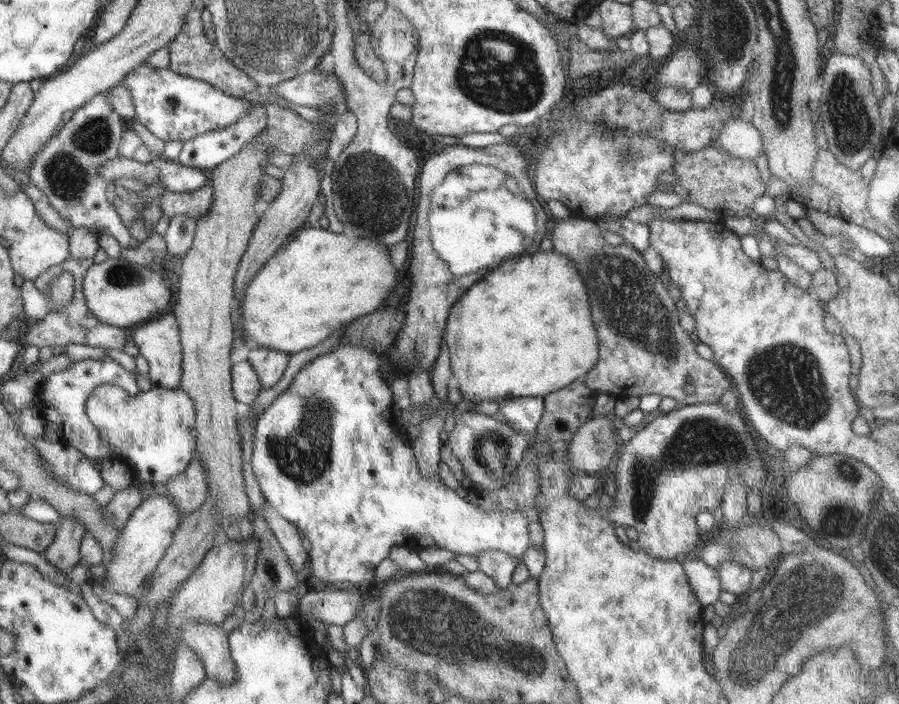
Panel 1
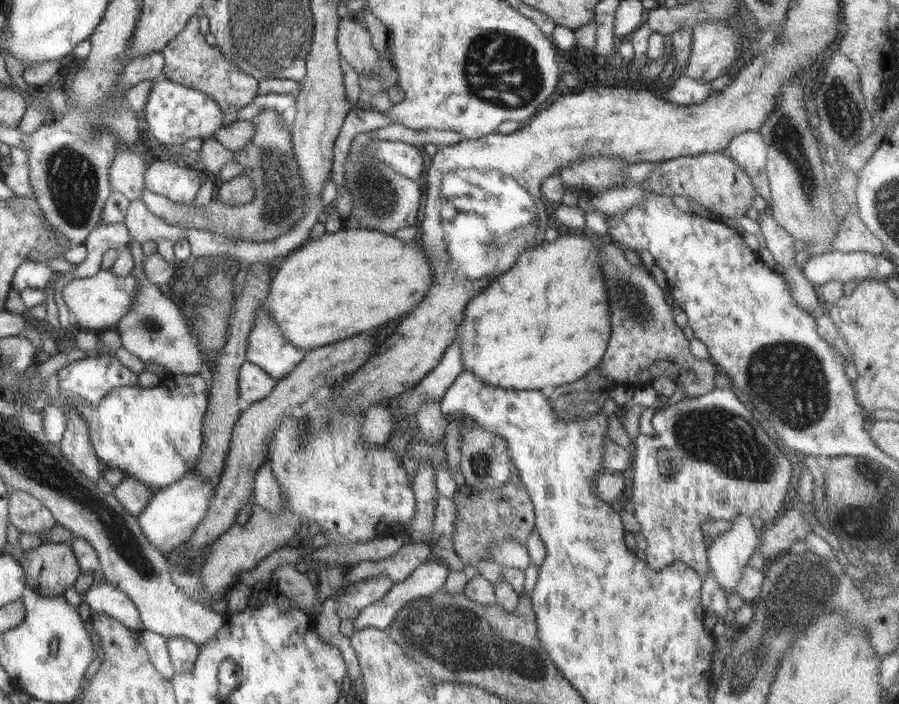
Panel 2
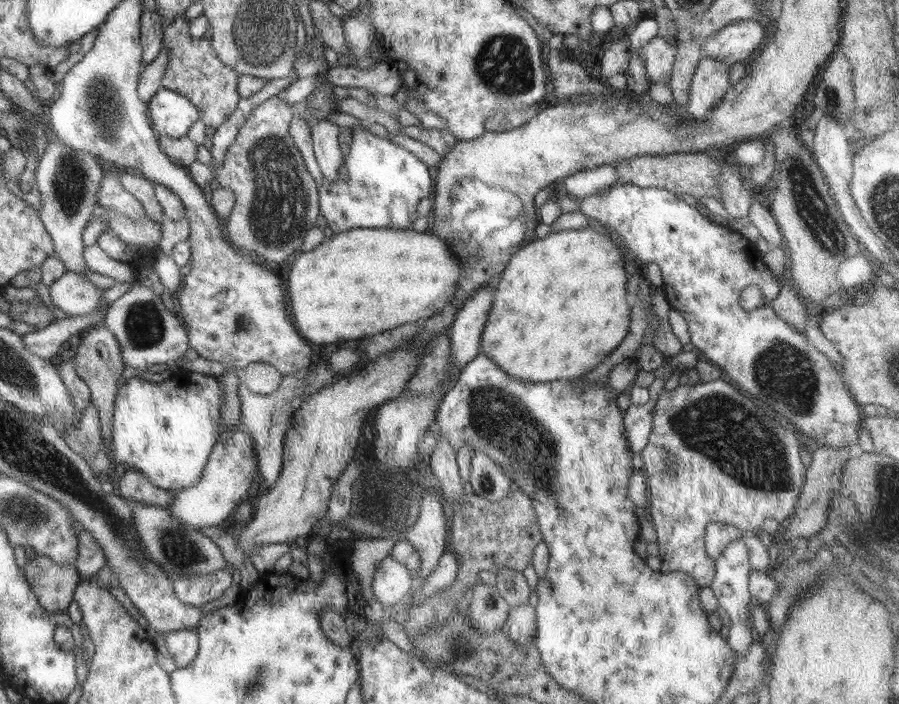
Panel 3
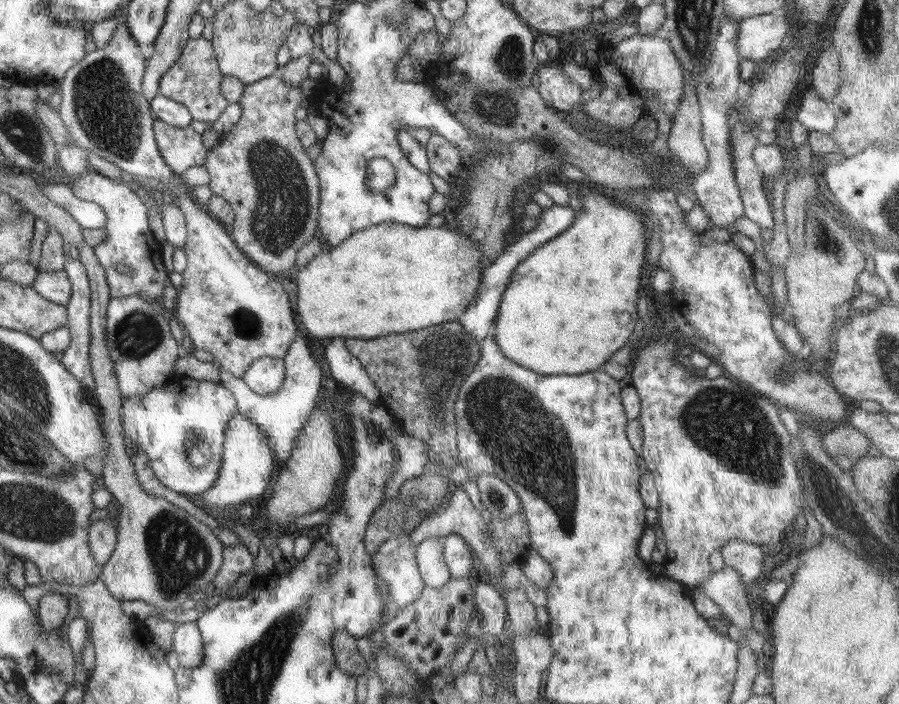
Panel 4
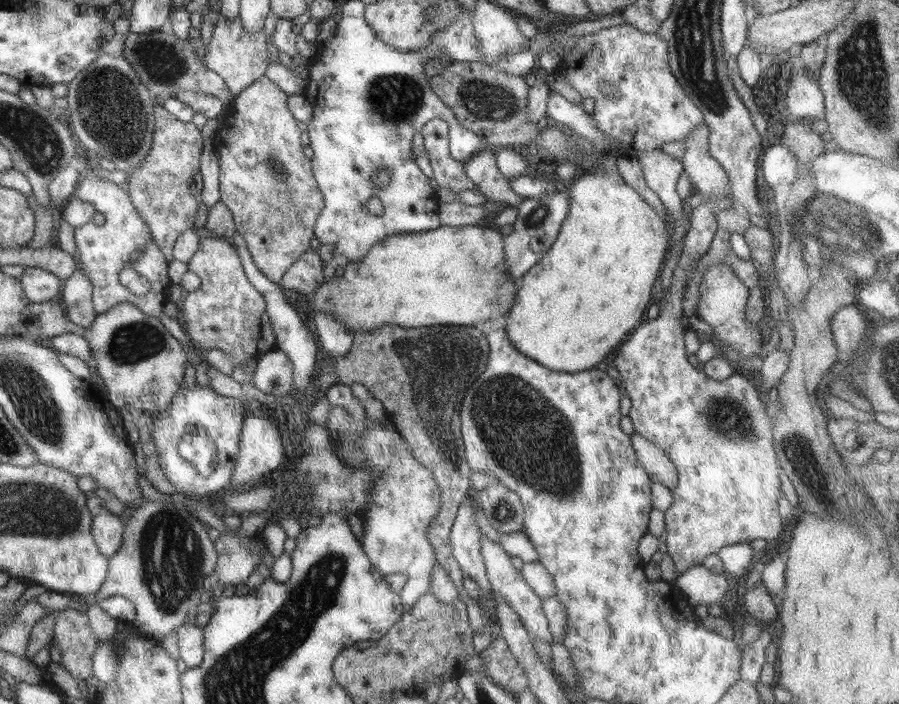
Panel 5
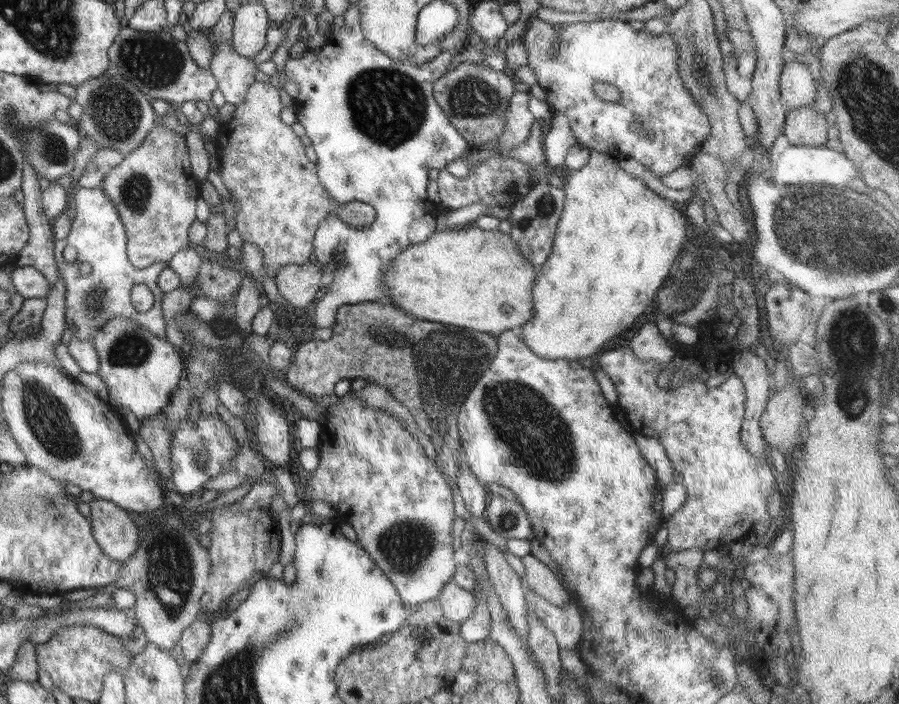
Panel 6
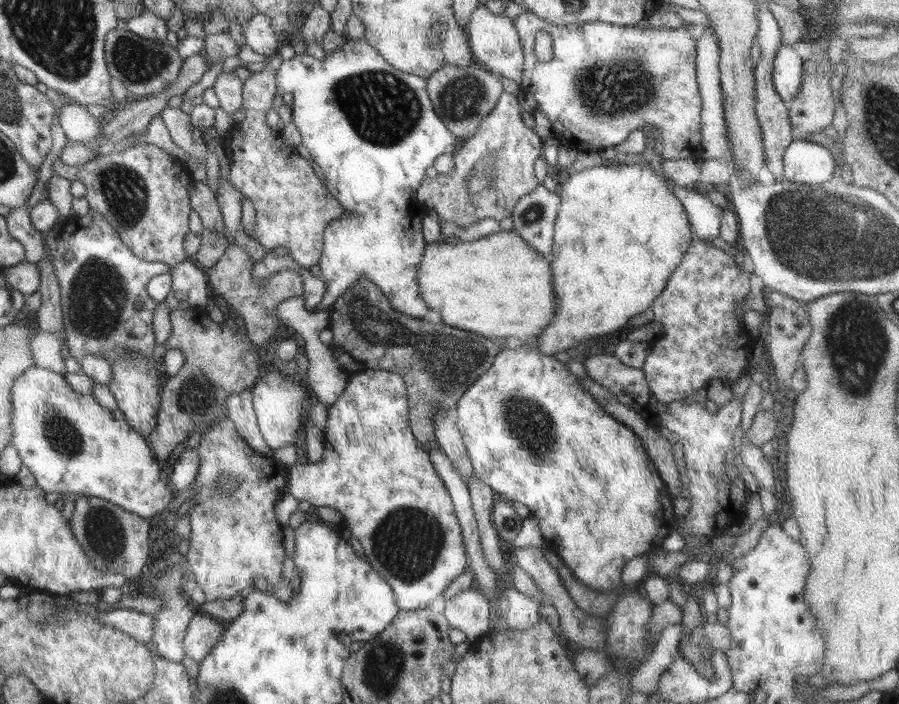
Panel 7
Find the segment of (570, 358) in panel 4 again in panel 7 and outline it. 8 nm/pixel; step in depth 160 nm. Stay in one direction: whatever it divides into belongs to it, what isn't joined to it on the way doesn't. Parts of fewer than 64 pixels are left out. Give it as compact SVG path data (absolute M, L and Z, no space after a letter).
M649 163L632 164L612 164L591 167L580 172L566 171L565 175L559 180L558 193L561 198L560 210L555 220L555 231L553 234L552 251L545 258L550 264L552 272L552 282L554 282L554 294L556 294L556 313L550 325L546 327L534 340L537 342L536 348L546 356L554 355L560 351L566 351L572 346L576 346L580 341L591 337L597 337L626 326L628 321L638 315L646 312L652 307L653 302L662 294L668 279L672 277L676 266L680 265L682 257L689 250L692 244L691 226L687 217L687 212L678 200L678 197L669 189L667 184L656 175Z

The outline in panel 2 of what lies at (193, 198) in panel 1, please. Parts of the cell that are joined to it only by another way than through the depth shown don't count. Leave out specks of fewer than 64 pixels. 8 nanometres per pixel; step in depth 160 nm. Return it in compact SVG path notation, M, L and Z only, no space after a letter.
M261 110L252 120L255 126L253 137L237 151L234 151L233 162L241 164L243 174L253 182L253 197L249 203L230 206L220 199L212 199L209 204L195 206L193 204L176 204L164 196L144 189L141 199L147 209L175 227L209 230L228 237L239 238L240 241L272 241L299 224L308 210L307 192L295 157L291 133L281 123L281 116L275 110Z

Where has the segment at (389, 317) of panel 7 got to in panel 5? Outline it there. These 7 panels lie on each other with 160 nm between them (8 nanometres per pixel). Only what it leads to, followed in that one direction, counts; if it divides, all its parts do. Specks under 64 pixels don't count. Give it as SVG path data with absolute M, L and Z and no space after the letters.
M386 324L374 330L356 331L353 334L353 345L343 355L334 355L328 351L323 354L333 358L333 365L326 359L318 362L318 374L314 373L316 389L327 393L333 385L339 383L351 387L360 383L368 389L372 397L380 400L385 408L385 414L394 423L396 430L406 439L412 454L428 470L432 471L441 492L441 510L435 520L428 525L428 540L434 547L437 562L442 565L454 584L464 592L462 586L463 572L452 554L450 532L460 504L472 492L470 475L471 468L465 457L463 434L461 433L461 403L472 384L486 370L489 357L489 342L487 335L472 326L434 325L420 328L402 328L396 324Z

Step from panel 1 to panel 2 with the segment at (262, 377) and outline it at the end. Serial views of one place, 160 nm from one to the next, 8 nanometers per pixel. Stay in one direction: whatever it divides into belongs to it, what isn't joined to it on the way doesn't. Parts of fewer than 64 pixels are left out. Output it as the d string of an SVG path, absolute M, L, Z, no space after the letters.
M265 307L258 311L248 337L246 361L263 368L274 380L280 380L303 361L306 353L306 349L293 345L284 336Z

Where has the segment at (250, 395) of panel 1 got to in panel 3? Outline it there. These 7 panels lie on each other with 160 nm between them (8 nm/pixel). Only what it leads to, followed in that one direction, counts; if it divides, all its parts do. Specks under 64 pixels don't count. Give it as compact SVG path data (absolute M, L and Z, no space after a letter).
M255 362L241 371L242 383L255 396L268 396L280 388L283 374L275 366Z

